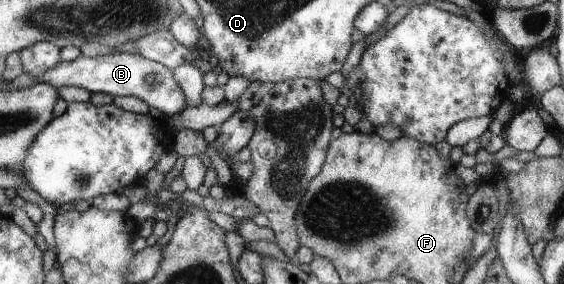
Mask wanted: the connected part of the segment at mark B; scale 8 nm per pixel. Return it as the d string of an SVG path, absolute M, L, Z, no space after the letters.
M128 52L105 54L99 57L80 55L71 62L61 61L55 67L34 76L39 83L52 85L56 90L60 87L75 86L89 91L89 93L109 93L109 95L133 95L155 107L163 113L165 120L174 113L181 114L188 107L185 94L177 81L173 70L167 69L161 63Z

